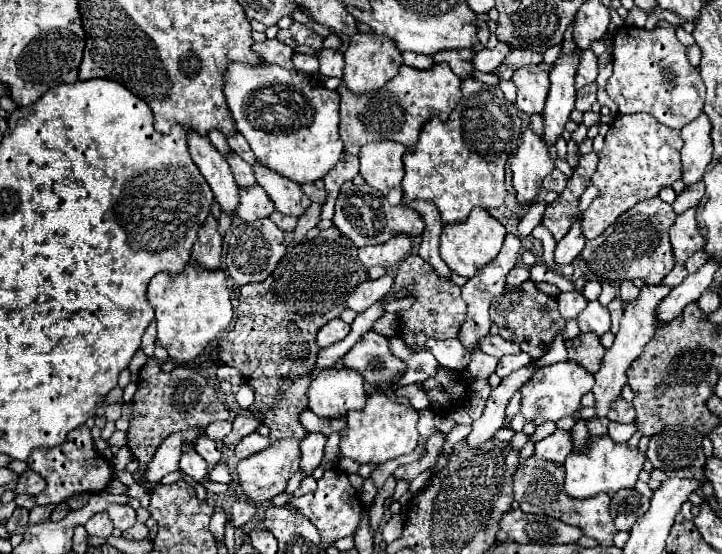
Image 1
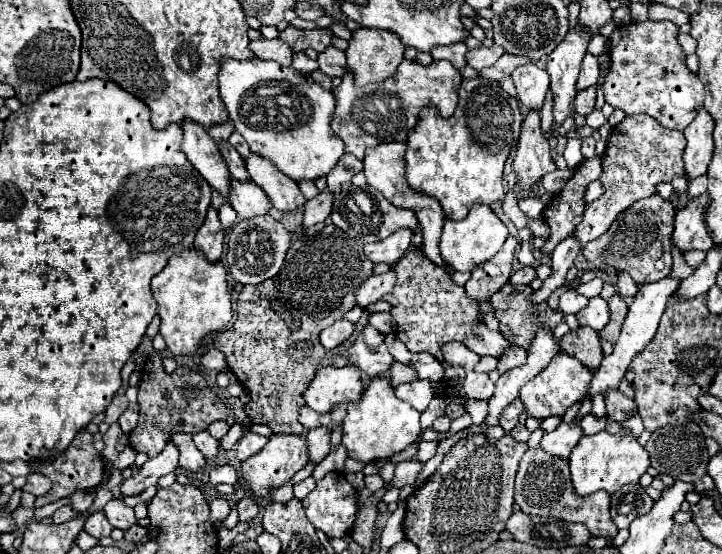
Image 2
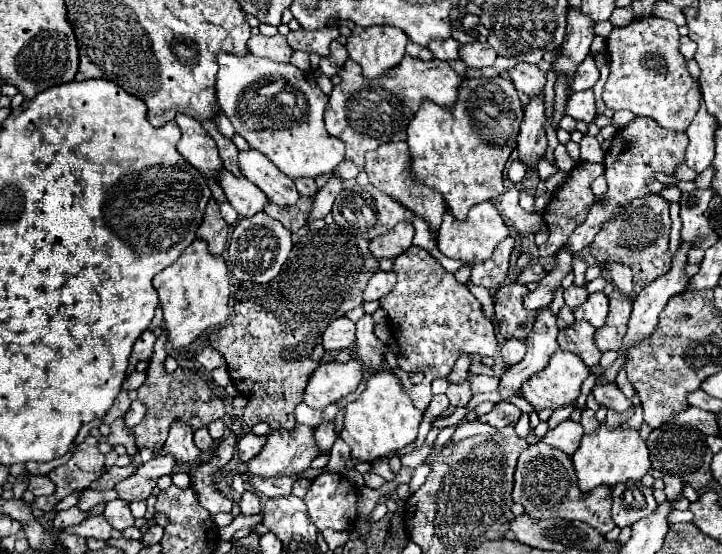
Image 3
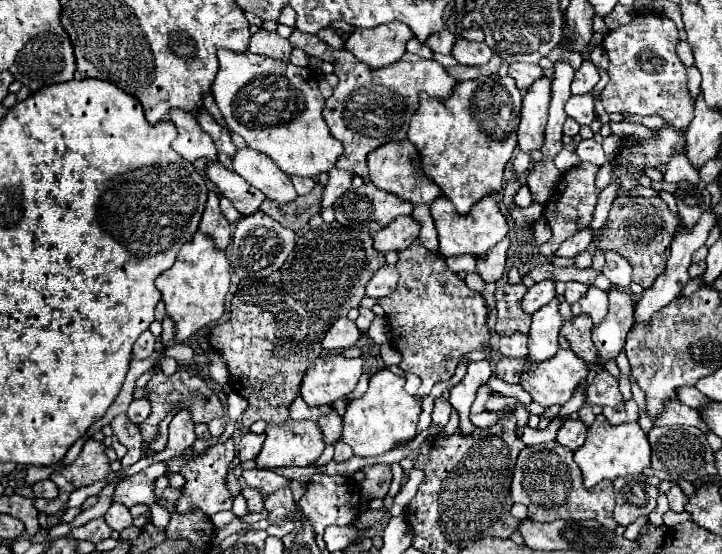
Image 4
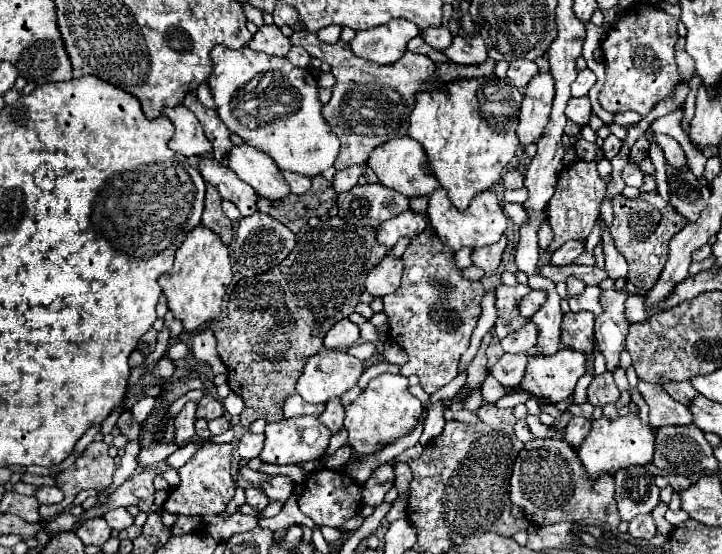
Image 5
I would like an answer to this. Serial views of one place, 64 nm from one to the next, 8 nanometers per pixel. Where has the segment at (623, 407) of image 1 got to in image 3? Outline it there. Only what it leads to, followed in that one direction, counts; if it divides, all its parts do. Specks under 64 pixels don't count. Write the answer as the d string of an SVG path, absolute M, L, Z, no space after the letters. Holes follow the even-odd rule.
M598 380L596 386L592 388L592 394L596 398L598 404L616 410L616 412L626 412L632 408L632 402L618 390L618 386L614 382L606 382L606 380Z

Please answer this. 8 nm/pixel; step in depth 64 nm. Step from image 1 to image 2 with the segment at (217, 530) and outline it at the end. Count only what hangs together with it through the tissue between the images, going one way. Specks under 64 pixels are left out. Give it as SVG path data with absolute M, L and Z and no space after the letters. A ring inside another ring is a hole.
M212 498L208 500L208 506L210 506L210 516L212 516L212 522L216 524L216 528L222 526L222 520L228 516L230 512L230 504L224 500L224 498Z

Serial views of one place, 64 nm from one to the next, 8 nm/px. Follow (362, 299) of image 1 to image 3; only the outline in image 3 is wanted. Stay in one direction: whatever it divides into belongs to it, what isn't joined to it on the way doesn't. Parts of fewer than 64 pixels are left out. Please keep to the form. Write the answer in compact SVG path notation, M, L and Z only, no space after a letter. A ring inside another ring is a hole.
M378 270L372 280L368 282L366 290L364 290L364 302L370 302L370 300L380 300L382 296L386 296L388 292L392 292L396 284L396 272L390 270L390 272L382 272Z

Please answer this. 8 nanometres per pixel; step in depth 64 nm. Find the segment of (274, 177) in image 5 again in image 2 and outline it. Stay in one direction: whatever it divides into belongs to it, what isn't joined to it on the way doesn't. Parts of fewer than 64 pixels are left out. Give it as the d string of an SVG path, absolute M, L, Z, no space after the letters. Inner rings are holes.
M252 152L244 162L252 182L256 182L266 192L274 208L288 212L306 202L306 198L300 196L298 184L282 174L270 160Z

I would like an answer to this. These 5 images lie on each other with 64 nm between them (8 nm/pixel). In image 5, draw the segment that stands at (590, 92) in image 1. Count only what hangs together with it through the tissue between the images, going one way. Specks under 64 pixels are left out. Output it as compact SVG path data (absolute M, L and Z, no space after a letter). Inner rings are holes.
M588 96L570 98L568 108L566 108L566 116L568 116L574 124L578 124L578 126L588 124L588 120L590 120L590 100L588 100Z

